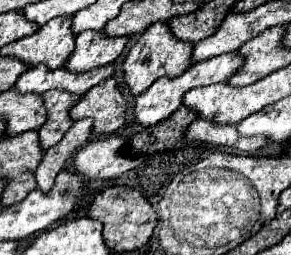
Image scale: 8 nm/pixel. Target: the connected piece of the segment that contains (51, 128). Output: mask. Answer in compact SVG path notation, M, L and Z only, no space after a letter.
M48 90L42 94L42 98L44 98L48 118L40 126L38 134L40 134L40 148L48 150L56 142L60 142L60 138L64 136L64 130L72 126L72 120L68 118L68 110L78 102L80 96L68 94L62 90Z

